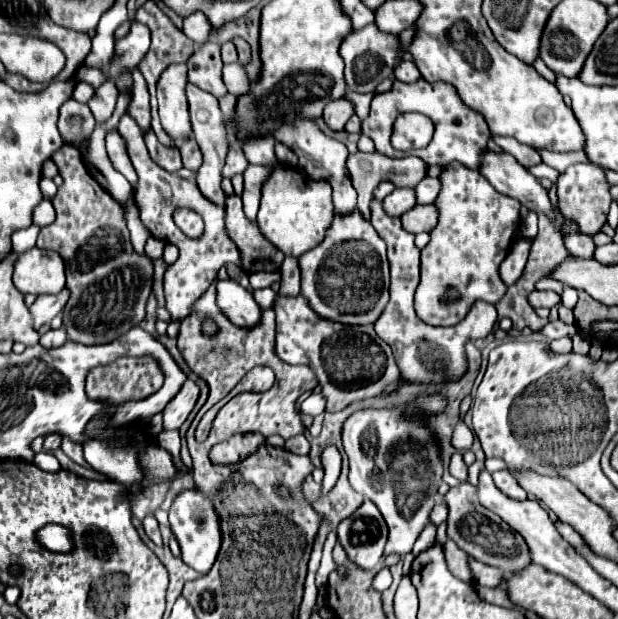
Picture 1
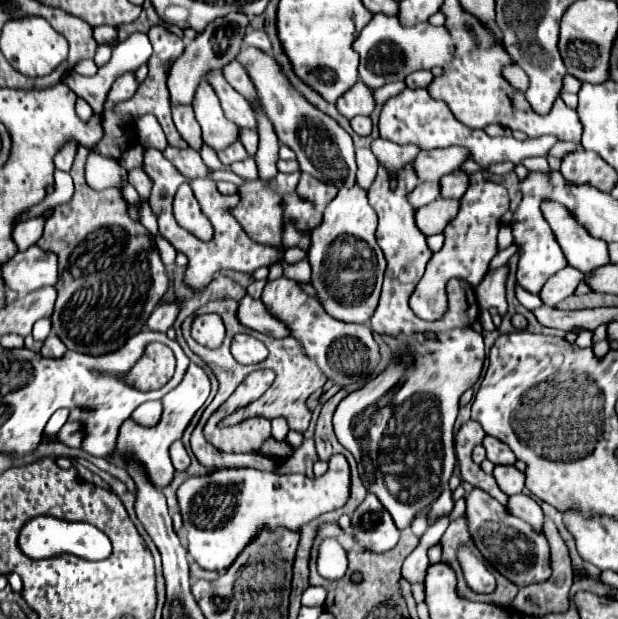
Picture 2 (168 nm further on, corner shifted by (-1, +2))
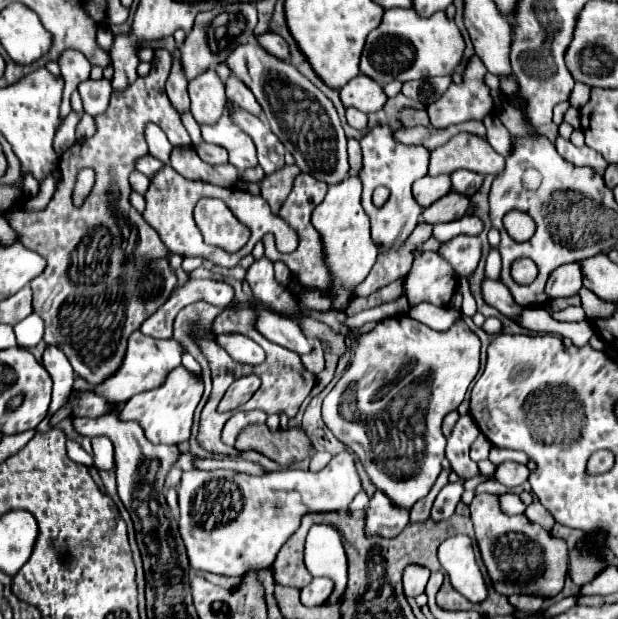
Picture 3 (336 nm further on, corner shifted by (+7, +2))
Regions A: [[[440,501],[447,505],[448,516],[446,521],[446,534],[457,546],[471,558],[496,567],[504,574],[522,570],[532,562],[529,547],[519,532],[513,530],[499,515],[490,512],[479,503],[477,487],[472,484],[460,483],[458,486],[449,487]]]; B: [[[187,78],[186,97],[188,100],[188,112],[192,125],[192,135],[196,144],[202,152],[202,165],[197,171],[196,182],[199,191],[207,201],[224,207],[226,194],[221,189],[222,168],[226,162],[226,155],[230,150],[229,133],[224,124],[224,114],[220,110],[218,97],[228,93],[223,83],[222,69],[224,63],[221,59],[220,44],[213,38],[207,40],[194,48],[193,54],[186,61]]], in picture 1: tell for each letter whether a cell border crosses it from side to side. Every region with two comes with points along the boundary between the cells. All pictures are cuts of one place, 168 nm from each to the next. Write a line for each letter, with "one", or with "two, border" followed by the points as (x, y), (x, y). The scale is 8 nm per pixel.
A: one
B: two, border (188, 83), (194, 83), (217, 97)

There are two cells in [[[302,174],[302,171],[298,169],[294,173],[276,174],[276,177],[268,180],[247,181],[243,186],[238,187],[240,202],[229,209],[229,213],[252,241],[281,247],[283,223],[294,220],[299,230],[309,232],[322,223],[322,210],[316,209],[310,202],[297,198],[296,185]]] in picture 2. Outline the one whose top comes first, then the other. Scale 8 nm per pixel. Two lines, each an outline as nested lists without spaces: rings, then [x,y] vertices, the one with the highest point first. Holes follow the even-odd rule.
[[[299,169],[294,173],[279,173],[276,177],[262,180],[247,181],[238,187],[240,202],[229,213],[236,219],[242,230],[254,242],[281,247],[283,235],[283,204],[288,194],[295,193],[296,185],[300,181],[302,171]]]
[[[296,193],[284,198],[283,209],[283,223],[294,220],[295,226],[301,231],[311,232],[322,223],[322,210],[316,209],[310,202],[301,201]]]

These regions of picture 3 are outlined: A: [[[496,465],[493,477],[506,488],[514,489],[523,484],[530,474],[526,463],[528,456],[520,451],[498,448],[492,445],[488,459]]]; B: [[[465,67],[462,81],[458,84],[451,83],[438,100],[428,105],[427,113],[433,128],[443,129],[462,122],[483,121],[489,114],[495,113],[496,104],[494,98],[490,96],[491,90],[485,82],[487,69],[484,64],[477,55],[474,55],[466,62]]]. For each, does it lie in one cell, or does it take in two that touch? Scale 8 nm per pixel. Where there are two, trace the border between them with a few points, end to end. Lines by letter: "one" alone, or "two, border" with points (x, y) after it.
A: two, border (525, 465), (509, 460), (503, 461), (496, 466)
B: one

